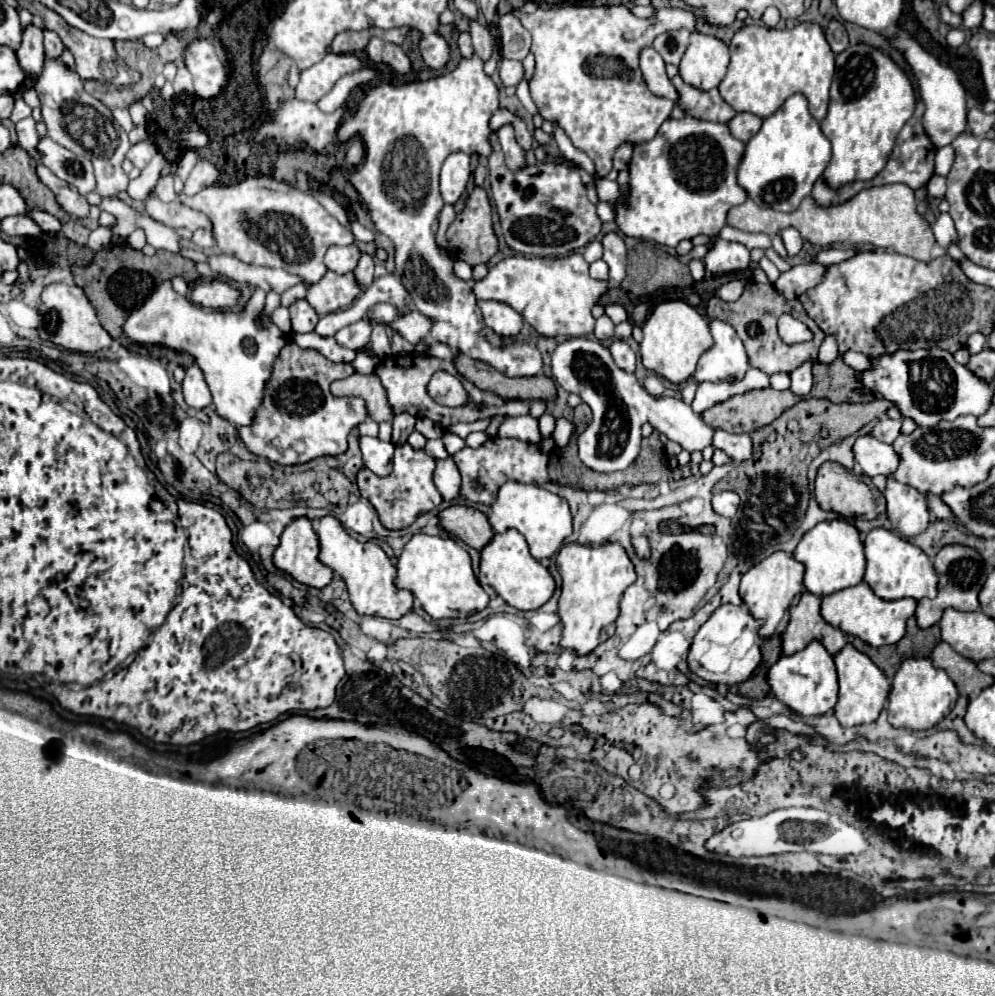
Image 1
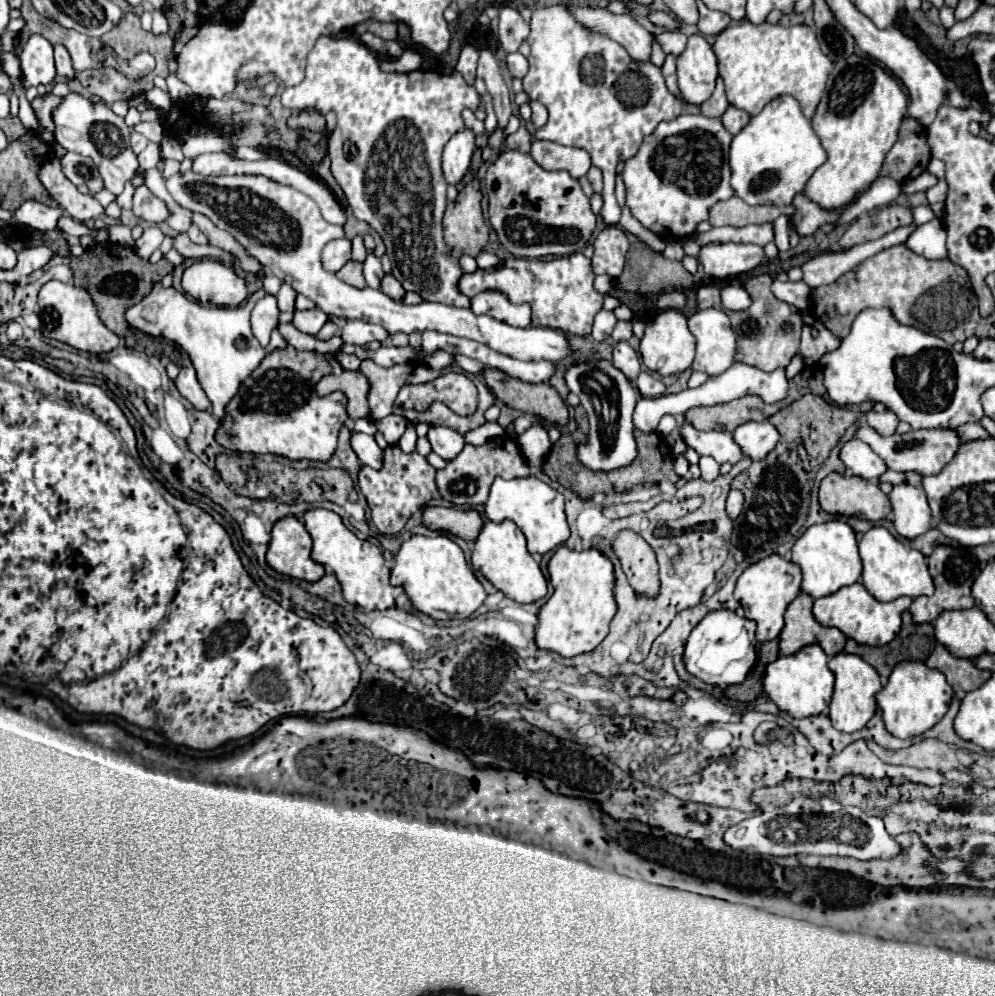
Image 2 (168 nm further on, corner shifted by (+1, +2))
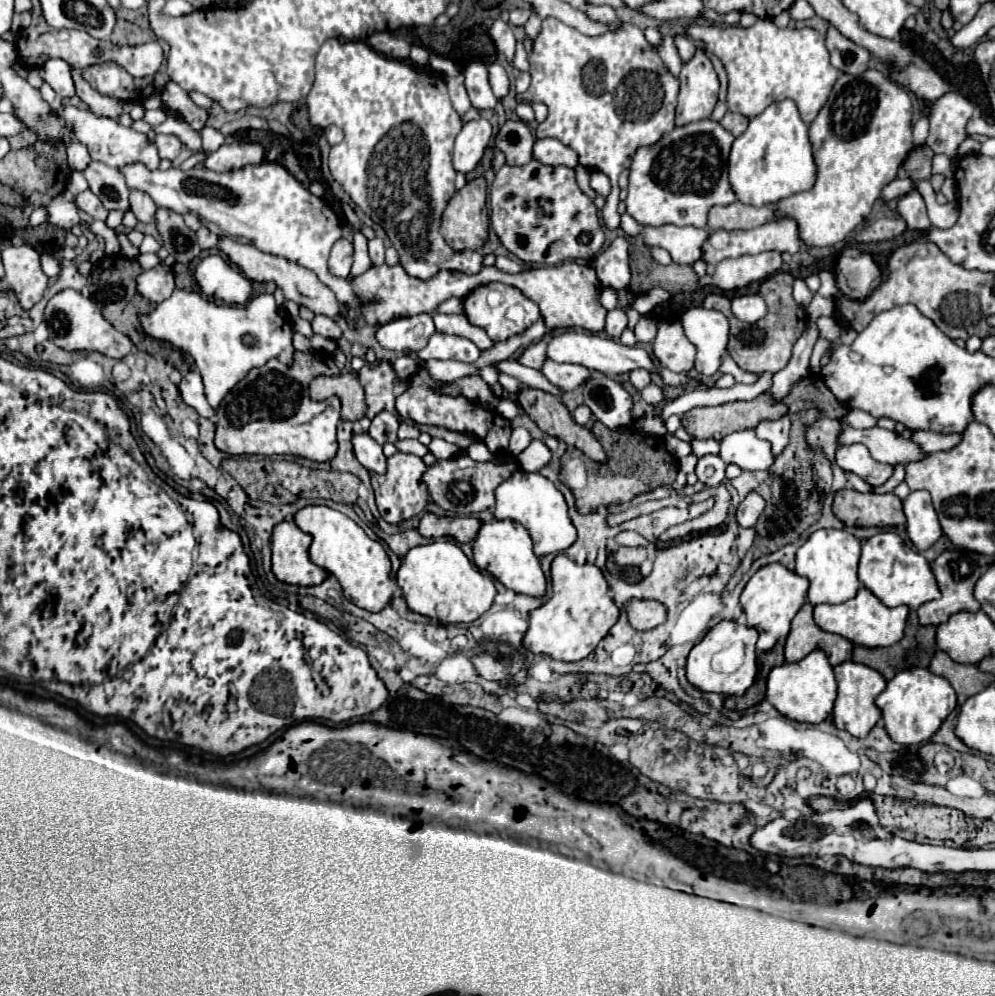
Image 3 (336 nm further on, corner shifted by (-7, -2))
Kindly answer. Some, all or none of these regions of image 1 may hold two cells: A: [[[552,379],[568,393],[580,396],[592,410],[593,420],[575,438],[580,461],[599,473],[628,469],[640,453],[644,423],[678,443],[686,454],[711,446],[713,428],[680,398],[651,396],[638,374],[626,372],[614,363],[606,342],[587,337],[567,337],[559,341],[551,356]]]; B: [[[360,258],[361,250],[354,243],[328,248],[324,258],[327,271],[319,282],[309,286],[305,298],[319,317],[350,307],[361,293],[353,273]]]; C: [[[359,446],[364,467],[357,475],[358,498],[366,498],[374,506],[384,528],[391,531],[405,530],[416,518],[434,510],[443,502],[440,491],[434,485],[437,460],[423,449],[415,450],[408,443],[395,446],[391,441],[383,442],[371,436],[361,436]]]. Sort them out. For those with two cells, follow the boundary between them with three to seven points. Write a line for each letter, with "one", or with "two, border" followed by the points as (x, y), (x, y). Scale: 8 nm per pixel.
A: one
B: two, border (327, 270), (330, 269), (340, 274), (348, 271), (352, 272)
C: two, border (395, 446), (392, 454), (392, 469), (387, 475), (377, 475), (367, 467), (364, 467)

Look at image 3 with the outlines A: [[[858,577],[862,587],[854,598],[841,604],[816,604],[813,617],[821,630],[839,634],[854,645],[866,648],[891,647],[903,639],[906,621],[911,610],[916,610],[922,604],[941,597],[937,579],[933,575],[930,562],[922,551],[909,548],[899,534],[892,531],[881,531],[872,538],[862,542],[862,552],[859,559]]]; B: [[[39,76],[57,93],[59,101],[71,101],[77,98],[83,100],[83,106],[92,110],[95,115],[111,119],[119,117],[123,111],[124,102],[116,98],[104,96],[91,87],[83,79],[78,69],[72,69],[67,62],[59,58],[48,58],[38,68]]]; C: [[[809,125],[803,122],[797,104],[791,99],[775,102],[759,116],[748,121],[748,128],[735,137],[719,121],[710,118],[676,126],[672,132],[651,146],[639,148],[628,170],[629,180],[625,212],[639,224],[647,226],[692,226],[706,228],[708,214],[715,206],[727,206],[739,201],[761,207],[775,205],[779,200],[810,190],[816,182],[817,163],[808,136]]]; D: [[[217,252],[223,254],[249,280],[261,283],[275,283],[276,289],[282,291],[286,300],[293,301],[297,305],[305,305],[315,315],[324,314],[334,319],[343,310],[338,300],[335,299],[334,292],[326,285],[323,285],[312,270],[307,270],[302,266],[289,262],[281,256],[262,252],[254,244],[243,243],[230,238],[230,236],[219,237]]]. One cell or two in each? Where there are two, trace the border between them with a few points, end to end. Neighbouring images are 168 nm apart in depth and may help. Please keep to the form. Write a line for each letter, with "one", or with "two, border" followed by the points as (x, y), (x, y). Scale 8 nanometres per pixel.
A: two, border (862, 587), (866, 587), (882, 603), (889, 607), (903, 604), (910, 610)
B: two, border (72, 69), (70, 76), (73, 81), (76, 97)
C: two, border (736, 137), (731, 144), (727, 157), (727, 175), (737, 200)
D: one

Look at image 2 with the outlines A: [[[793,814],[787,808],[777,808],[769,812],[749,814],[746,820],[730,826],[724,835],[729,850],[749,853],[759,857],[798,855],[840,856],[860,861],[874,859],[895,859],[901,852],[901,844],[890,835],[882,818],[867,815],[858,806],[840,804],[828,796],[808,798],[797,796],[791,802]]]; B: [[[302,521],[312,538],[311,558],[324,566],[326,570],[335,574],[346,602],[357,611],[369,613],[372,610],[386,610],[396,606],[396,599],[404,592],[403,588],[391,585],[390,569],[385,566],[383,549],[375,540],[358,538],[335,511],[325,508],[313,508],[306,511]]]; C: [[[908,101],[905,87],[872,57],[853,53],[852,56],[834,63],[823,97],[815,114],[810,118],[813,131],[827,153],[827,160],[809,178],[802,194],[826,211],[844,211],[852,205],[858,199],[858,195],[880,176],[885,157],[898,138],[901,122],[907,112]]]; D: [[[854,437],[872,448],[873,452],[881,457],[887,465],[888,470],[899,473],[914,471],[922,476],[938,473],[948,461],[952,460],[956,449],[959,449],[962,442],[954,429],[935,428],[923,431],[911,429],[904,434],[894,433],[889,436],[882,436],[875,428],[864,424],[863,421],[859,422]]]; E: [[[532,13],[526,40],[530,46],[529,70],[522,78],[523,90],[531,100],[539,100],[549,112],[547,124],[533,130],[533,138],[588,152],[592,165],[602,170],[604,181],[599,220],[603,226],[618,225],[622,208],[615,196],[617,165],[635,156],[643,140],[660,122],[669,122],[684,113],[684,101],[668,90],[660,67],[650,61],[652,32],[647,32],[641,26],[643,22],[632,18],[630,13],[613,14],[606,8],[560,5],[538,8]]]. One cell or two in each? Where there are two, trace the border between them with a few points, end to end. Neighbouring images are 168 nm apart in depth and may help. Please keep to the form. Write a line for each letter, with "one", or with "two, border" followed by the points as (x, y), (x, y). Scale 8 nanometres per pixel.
A: one
B: one
C: one
D: one
E: two, border (568, 7), (570, 13), (588, 31), (602, 33), (614, 39), (634, 59), (649, 61)

